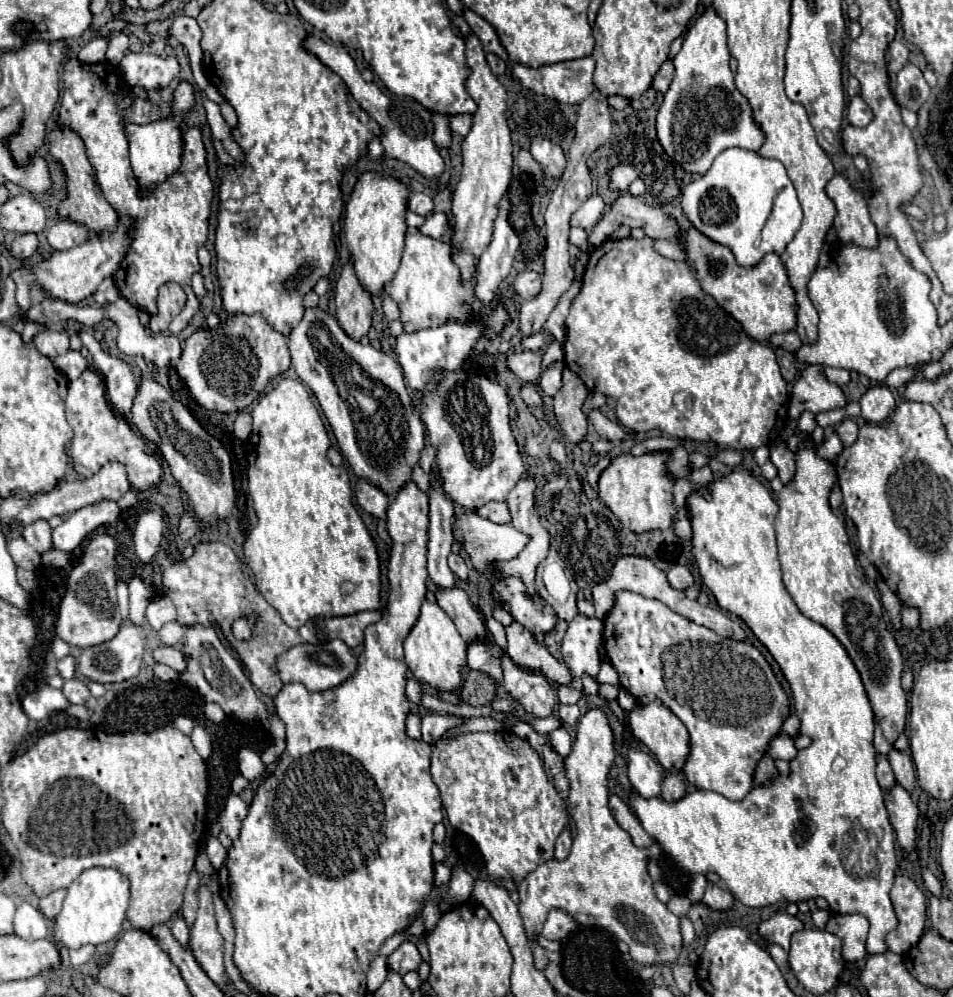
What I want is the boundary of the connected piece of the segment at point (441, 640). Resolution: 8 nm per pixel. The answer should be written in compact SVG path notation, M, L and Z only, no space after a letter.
M425 599L421 605L421 615L413 629L409 631L405 643L405 661L409 669L413 671L415 679L421 683L435 687L439 691L453 691L461 683L461 669L465 665L465 649L467 643L461 639L459 631L455 629L455 623L445 615L445 611L435 603Z

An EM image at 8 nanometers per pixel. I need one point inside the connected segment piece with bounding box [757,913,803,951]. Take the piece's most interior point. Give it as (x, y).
(778, 929)

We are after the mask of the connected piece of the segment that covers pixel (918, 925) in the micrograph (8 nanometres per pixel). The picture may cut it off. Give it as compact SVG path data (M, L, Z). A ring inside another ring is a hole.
M897 875L895 885L891 889L891 901L899 925L885 937L885 943L889 951L903 955L913 945L917 945L923 935L923 893L913 879Z

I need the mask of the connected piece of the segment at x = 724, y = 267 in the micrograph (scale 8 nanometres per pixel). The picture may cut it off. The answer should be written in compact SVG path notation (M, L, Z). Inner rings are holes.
M691 225L683 227L679 243L685 247L689 257L687 263L697 271L703 289L741 323L749 337L755 341L769 341L771 335L793 331L797 327L795 291L779 255L769 253L755 267L739 267L727 247L713 243Z

